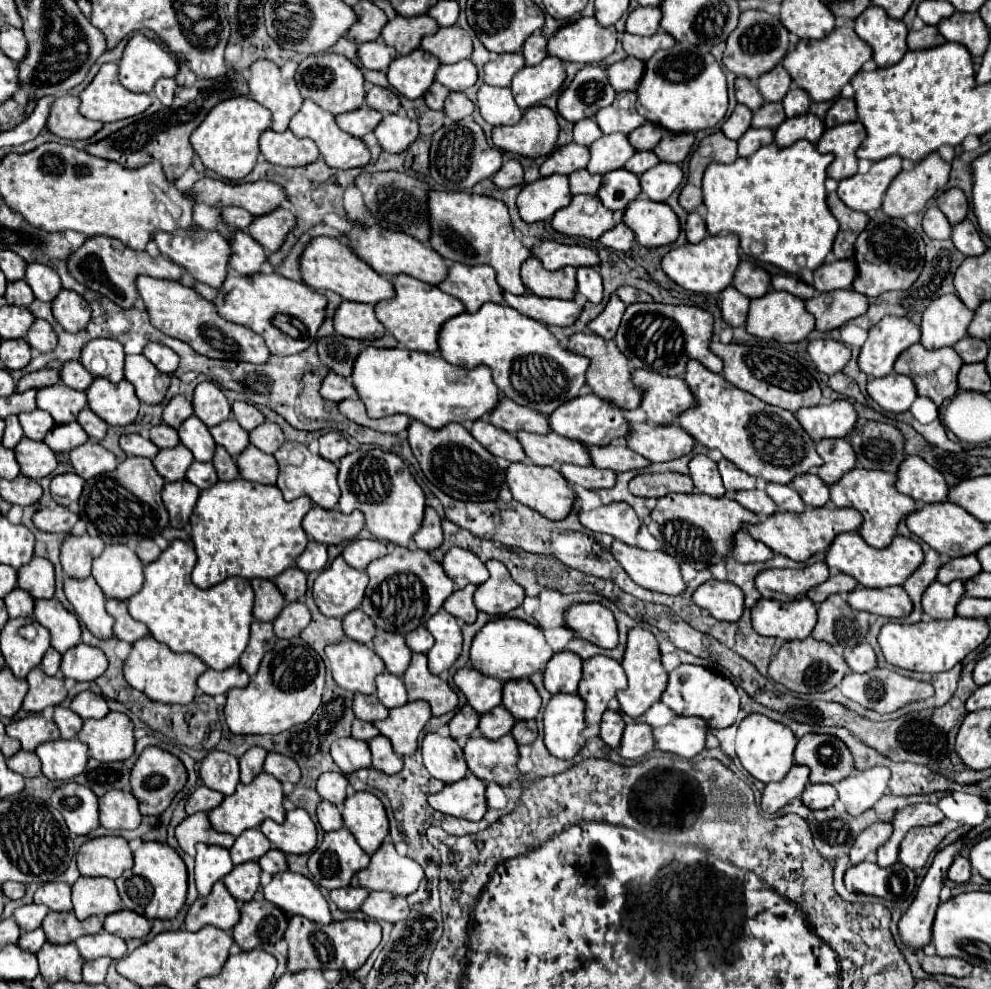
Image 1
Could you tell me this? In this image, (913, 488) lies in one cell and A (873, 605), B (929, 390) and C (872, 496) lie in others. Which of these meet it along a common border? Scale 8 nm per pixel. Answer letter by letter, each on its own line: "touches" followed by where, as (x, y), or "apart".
A: apart
B: apart
C: touches (900, 491)

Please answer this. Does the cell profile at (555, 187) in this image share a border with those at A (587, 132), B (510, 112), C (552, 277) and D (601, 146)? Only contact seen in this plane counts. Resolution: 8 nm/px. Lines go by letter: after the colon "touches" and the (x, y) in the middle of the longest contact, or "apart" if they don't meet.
A: apart
B: apart
C: apart
D: apart

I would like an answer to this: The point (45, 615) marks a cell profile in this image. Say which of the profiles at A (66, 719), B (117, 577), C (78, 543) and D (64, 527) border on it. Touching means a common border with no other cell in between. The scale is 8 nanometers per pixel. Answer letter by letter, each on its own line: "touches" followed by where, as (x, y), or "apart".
A: apart
B: apart
C: apart
D: apart

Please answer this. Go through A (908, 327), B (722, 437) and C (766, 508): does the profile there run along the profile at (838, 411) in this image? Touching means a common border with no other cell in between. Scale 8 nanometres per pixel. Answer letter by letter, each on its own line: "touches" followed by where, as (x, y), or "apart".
A: apart
B: touches (803, 427)
C: apart

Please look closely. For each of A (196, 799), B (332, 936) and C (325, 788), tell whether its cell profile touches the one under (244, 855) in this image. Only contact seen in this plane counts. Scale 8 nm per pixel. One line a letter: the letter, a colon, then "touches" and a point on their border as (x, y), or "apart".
A: apart
B: apart
C: apart

